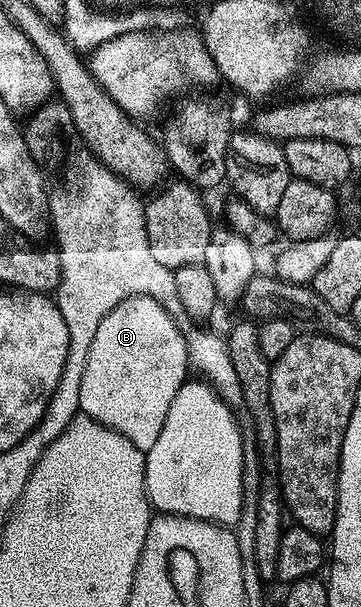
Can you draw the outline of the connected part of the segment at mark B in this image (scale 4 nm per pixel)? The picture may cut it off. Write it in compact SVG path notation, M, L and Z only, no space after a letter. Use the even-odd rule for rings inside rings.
M131 296L118 302L118 306L98 322L98 331L94 333L94 342L90 342L86 358L86 374L82 374L80 411L102 426L122 434L122 438L146 454L150 446L154 446L158 434L162 434L170 402L174 402L174 394L178 394L189 372L186 342L174 318L154 298Z

